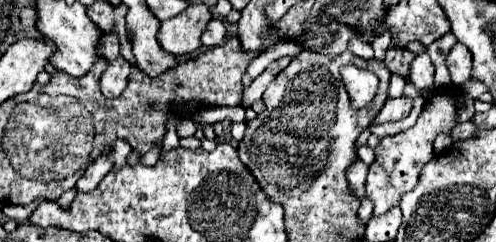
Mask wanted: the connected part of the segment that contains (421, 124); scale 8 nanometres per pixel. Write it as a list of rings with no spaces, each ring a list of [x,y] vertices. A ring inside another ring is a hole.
[[[456,85],[436,87],[430,93],[430,97],[428,97],[428,101],[426,101],[414,127],[400,131],[396,135],[388,135],[380,141],[380,145],[374,149],[376,159],[370,165],[368,181],[366,181],[366,197],[374,203],[374,215],[382,215],[390,207],[396,207],[400,203],[402,193],[412,191],[416,187],[422,167],[434,157],[434,147],[432,147],[434,139],[438,137],[438,133],[450,135],[450,131],[458,123],[456,111],[458,111],[460,101],[462,101],[462,89],[460,87],[456,87]]]

